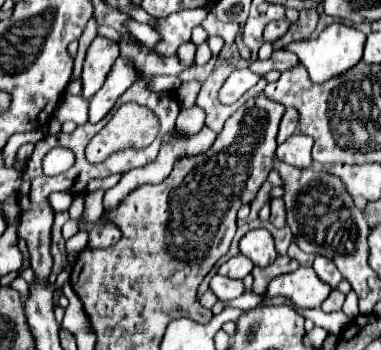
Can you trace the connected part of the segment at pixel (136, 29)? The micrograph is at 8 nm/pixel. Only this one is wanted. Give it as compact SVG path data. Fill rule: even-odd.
M130 20L130 22L126 22L126 27L138 41L149 48L154 47L160 40L159 33L148 26L148 24Z

